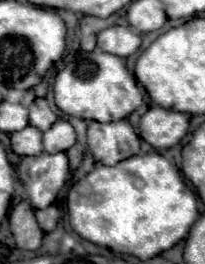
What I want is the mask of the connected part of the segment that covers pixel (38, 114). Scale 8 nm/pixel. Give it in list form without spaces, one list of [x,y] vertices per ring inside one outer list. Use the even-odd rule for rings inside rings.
[[[34,99],[34,103],[28,107],[28,111],[30,111],[30,119],[28,119],[30,125],[34,125],[40,131],[50,129],[50,125],[58,119],[54,115],[54,111],[48,107],[46,99]]]

